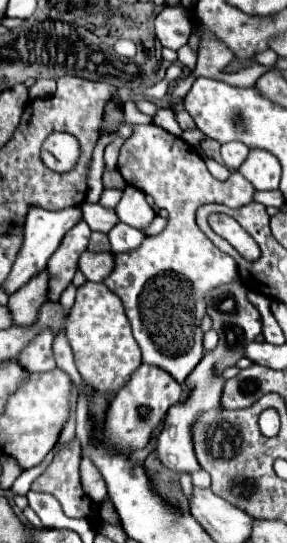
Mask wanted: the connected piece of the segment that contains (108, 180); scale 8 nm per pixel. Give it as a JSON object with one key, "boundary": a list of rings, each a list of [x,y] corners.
{"boundary":[[[105,170],[103,172],[103,184],[105,188],[123,188],[123,178],[119,174],[119,170]]]}

